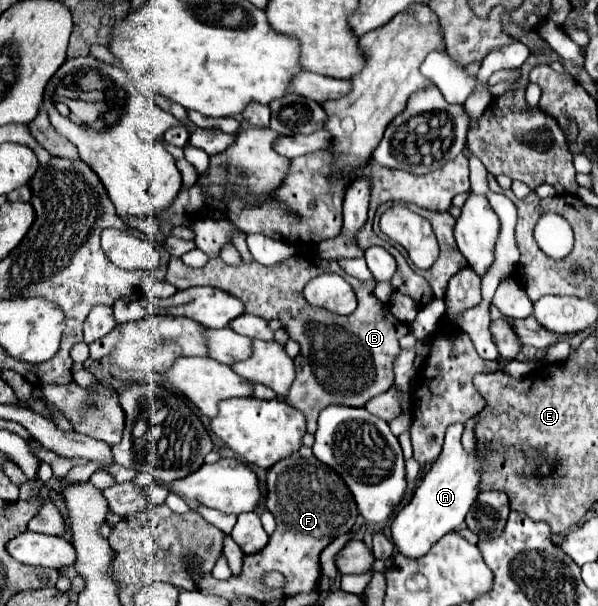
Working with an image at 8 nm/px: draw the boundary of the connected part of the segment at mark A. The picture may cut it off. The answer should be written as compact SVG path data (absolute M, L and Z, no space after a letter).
M452 424L446 430L446 440L438 460L430 466L426 476L422 478L420 486L414 490L412 500L400 508L392 522L392 540L400 554L408 558L424 556L434 542L438 542L444 534L458 530L476 502L480 494L480 474L482 474L482 460L480 454L484 446L476 446L474 452L466 452L460 438L464 432L464 424Z

